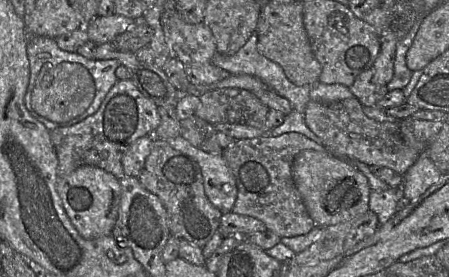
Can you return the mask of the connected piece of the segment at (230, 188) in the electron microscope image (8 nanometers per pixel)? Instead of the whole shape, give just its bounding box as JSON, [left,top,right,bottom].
[166,135,237,213]

